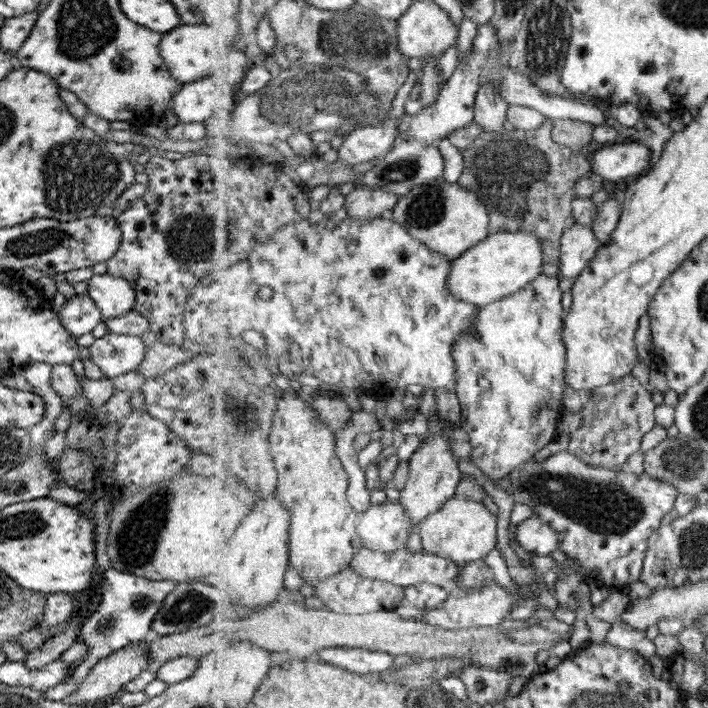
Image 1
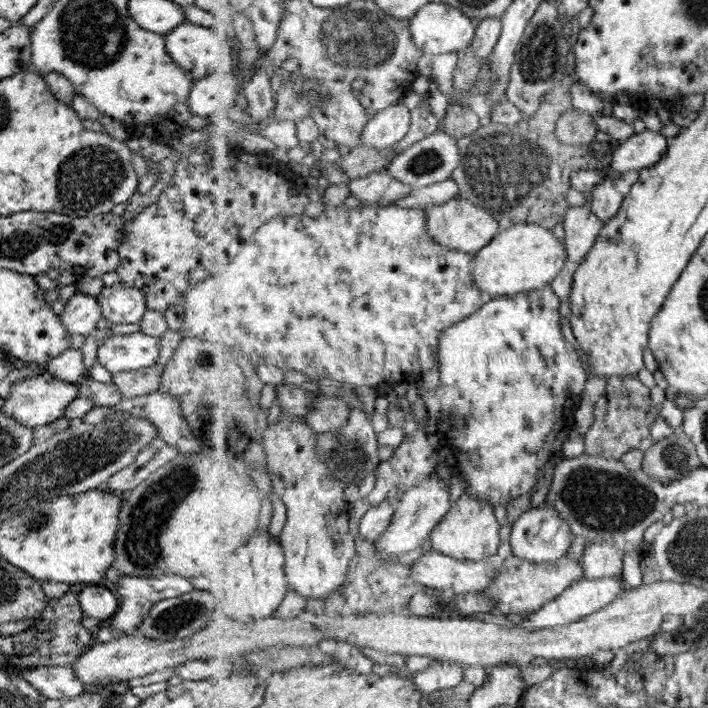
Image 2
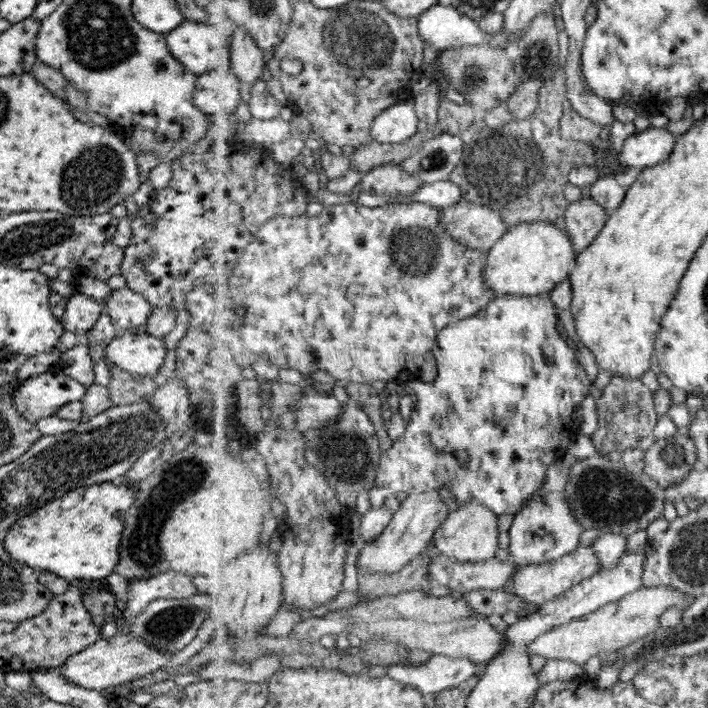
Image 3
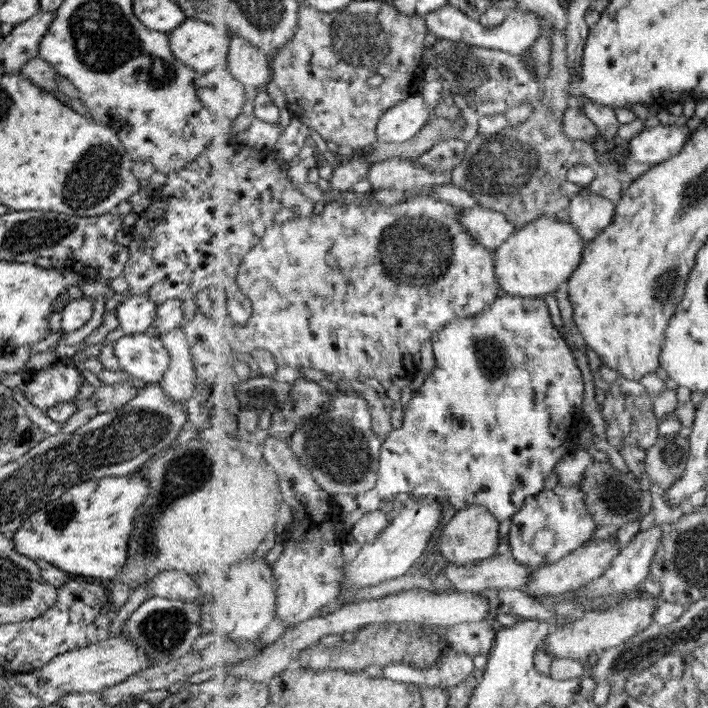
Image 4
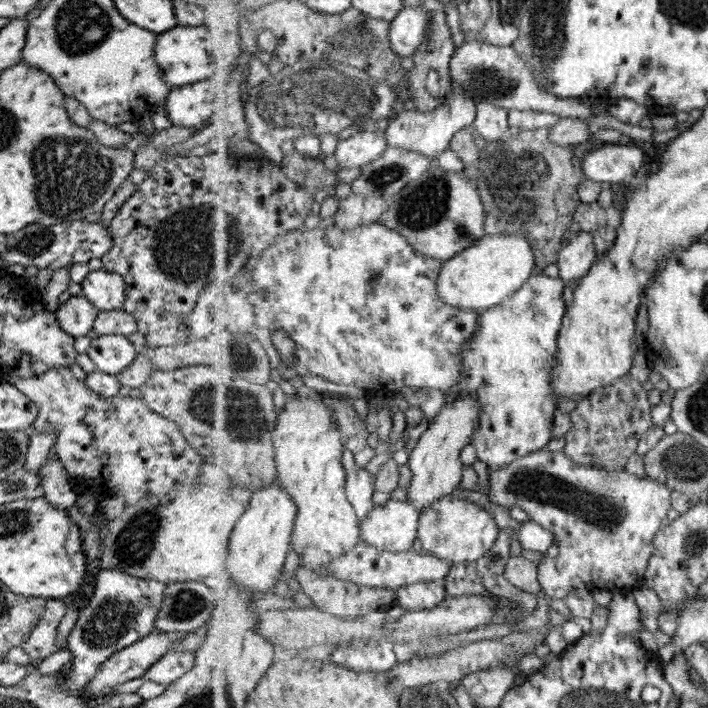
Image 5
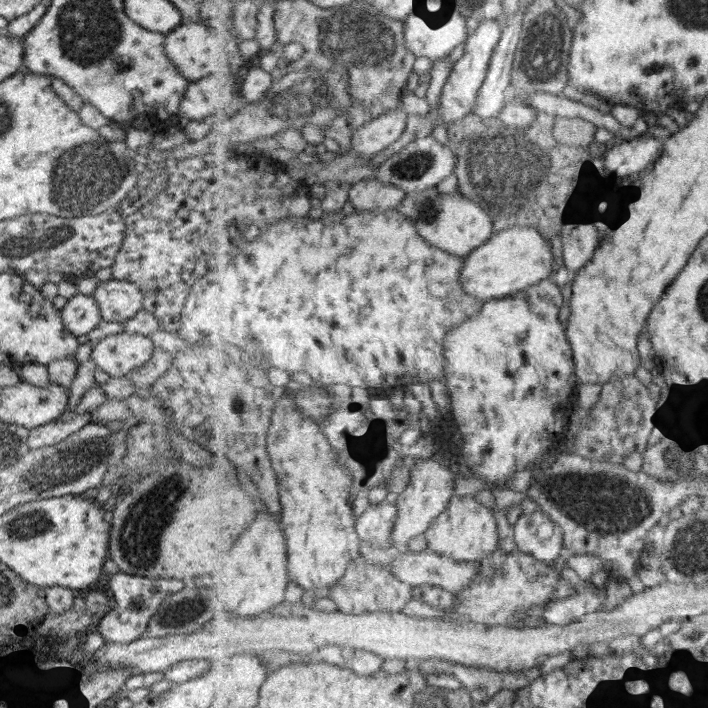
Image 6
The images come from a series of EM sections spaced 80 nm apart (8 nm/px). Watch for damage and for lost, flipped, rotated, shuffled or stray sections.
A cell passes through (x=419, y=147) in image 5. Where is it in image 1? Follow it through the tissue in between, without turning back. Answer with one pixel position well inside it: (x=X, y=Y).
(x=456, y=108)

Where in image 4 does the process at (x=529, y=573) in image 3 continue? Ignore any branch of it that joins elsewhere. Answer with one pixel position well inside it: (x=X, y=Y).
(x=588, y=564)

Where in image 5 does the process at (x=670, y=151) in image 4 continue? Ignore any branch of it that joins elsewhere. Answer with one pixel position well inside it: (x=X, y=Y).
(x=615, y=164)

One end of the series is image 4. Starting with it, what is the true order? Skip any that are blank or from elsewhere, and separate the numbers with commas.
4, 3, 2, 6, 1, 5

